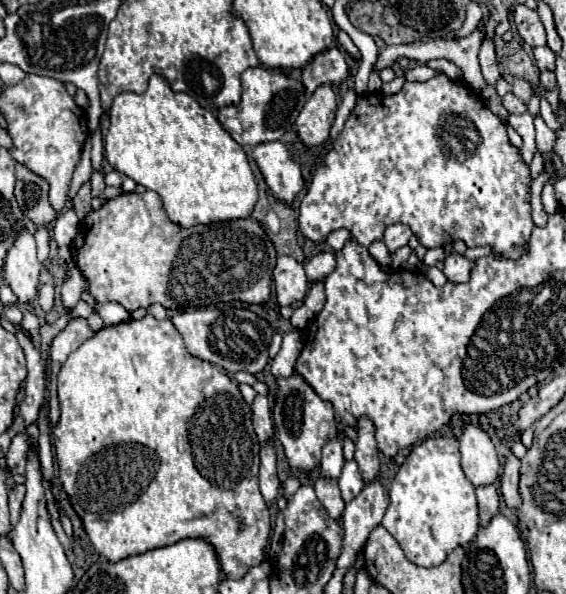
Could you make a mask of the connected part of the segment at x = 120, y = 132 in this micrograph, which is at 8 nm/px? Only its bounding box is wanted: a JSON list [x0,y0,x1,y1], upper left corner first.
[104,75,258,227]

